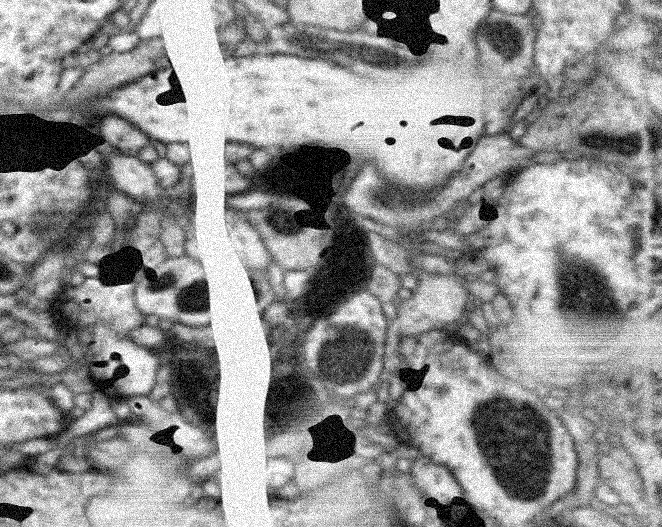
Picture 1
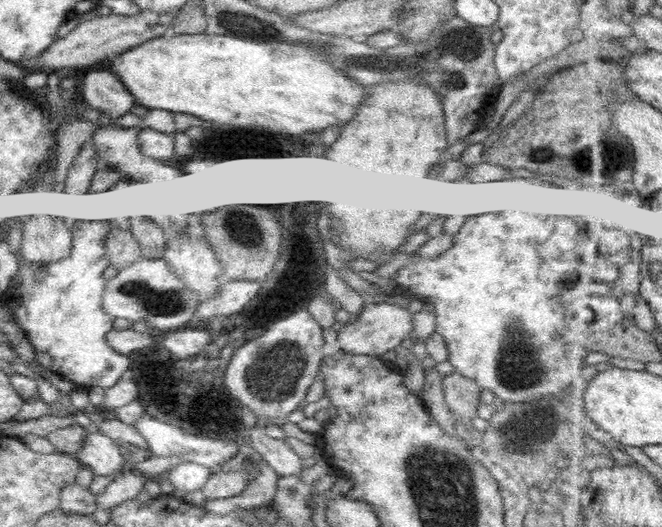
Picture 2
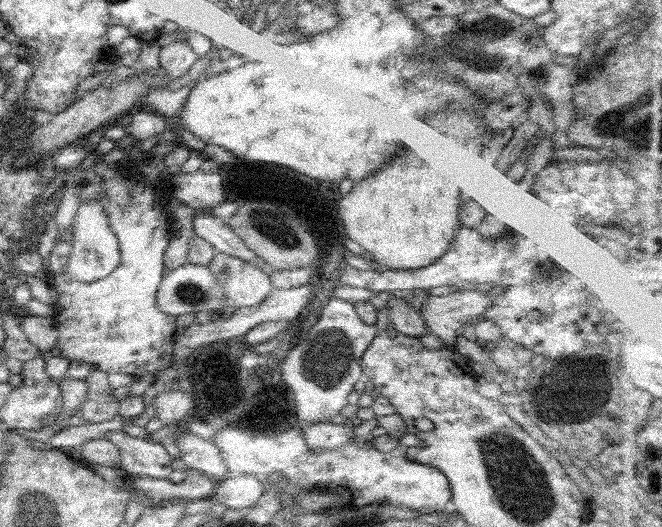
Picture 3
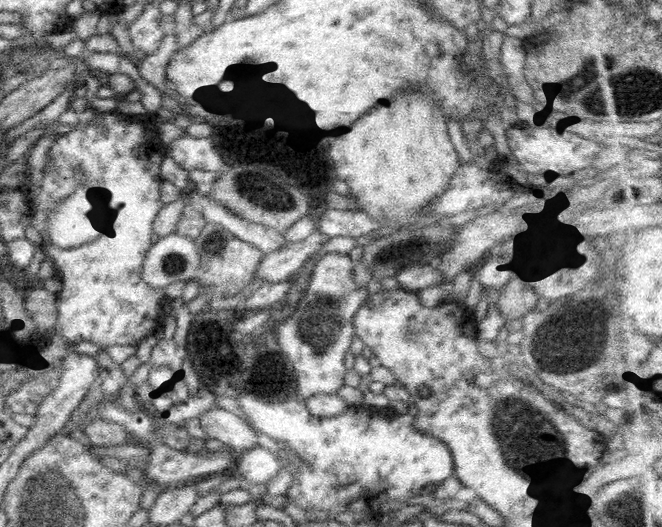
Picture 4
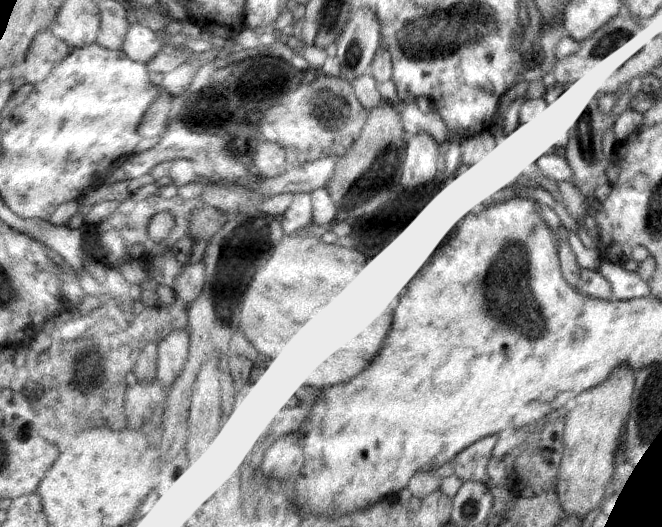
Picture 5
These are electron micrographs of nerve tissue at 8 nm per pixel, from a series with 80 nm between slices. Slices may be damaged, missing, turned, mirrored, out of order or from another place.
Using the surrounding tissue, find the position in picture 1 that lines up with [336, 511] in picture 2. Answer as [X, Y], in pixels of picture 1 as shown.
[415, 485]

